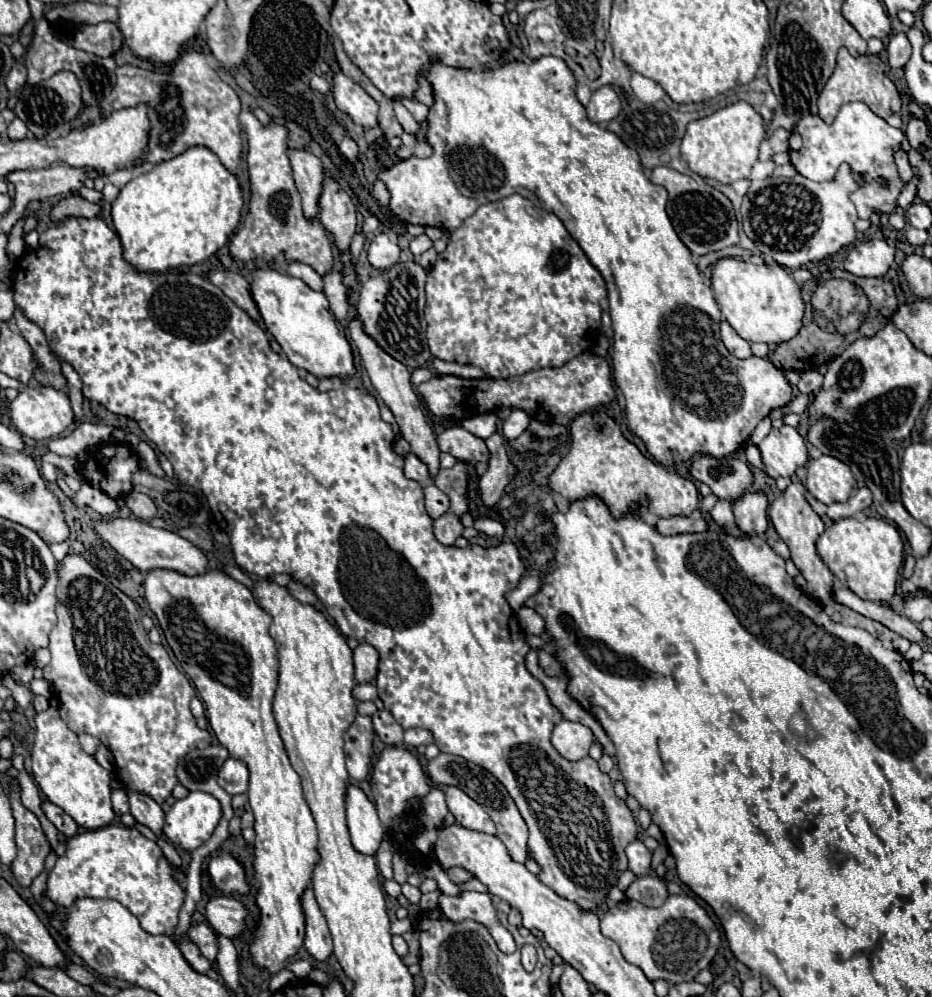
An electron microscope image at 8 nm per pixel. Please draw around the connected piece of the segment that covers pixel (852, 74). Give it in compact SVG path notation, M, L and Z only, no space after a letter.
M846 47L840 49L838 53L838 63L836 69L832 73L832 77L828 79L828 83L824 85L820 99L818 99L818 109L820 109L820 117L826 123L832 123L838 109L844 103L850 101L862 101L866 105L870 105L870 109L874 109L874 113L878 113L878 117L888 119L894 113L900 113L902 101L900 101L900 93L896 89L896 85L886 77L884 73L884 63L876 57L876 55L862 55L862 57L852 57L848 53Z

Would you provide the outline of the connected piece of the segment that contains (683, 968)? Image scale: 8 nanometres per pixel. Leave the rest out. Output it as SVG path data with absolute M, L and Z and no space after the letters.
M670 895L668 901L658 909L650 909L638 901L626 899L608 909L600 921L600 931L604 937L618 943L626 961L640 967L650 981L692 981L698 971L710 965L720 947L720 931L716 923L708 917L706 909L688 895Z

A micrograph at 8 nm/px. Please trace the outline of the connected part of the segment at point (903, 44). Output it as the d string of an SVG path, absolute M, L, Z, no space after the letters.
M898 33L898 35L890 37L886 51L888 59L890 59L890 67L903 68L908 63L908 59L910 59L912 47L910 47L910 41L906 39L906 35Z

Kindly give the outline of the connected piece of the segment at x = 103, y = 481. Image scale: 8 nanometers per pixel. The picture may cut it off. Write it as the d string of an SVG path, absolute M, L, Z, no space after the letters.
M104 443L84 463L84 477L116 499L132 487L132 473L138 471L138 457L128 445Z

